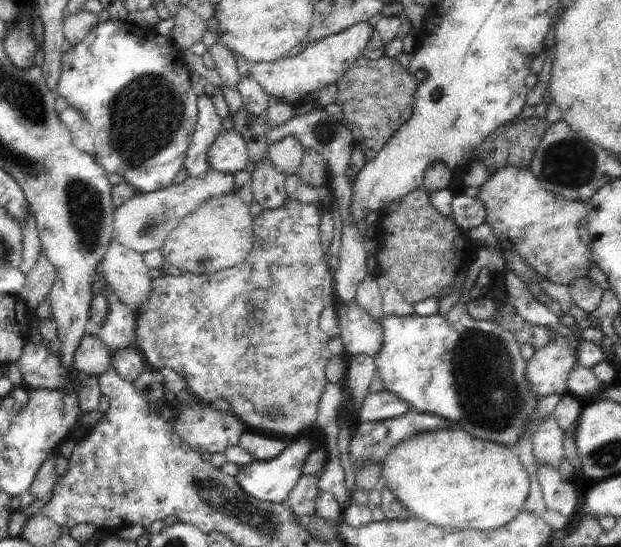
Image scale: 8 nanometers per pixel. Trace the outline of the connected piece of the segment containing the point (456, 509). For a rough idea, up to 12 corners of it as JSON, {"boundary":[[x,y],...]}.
{"boundary":[[417,432],[381,485],[417,519],[497,530],[525,506],[510,446]]}

